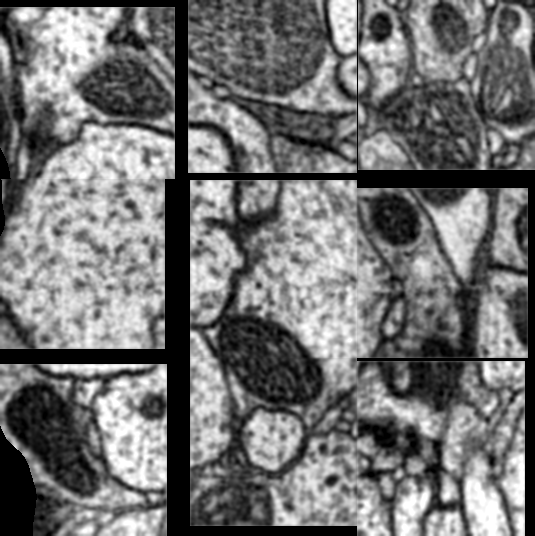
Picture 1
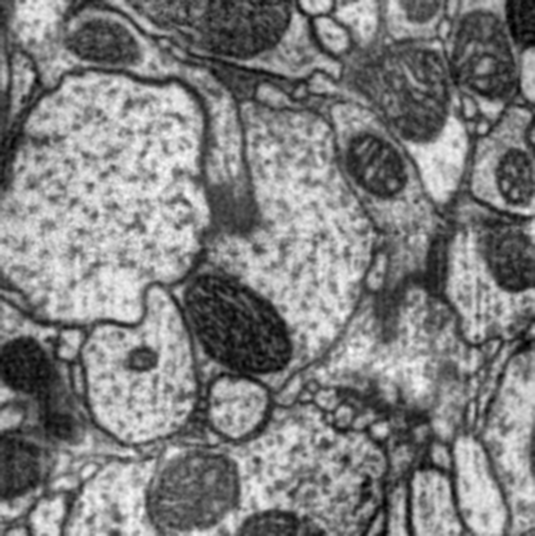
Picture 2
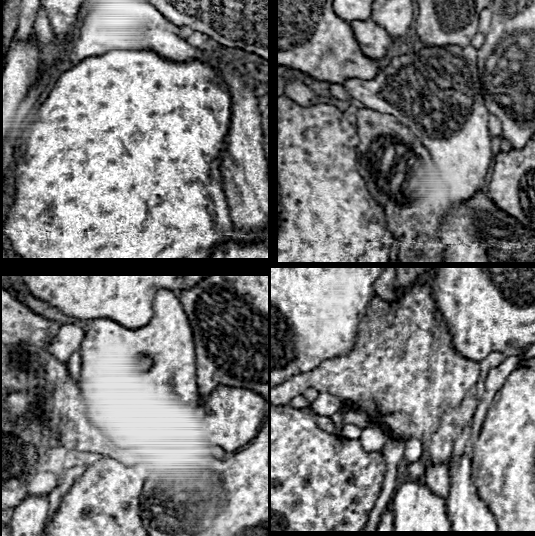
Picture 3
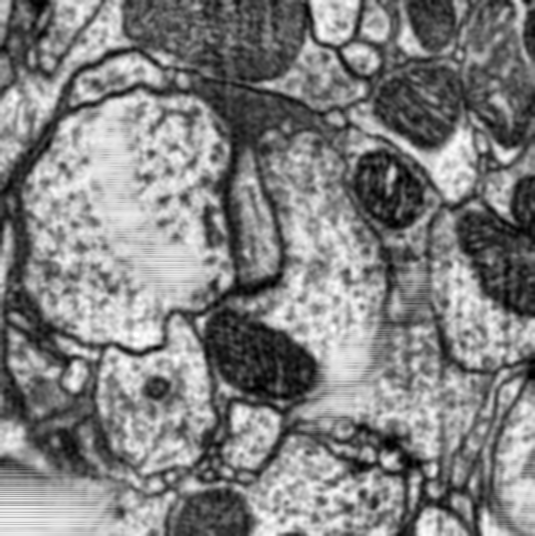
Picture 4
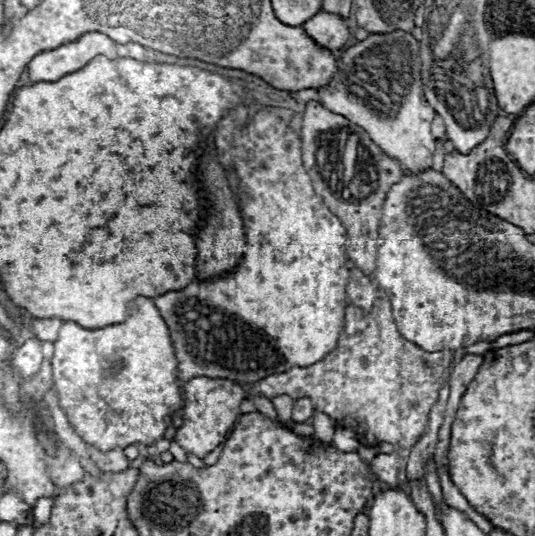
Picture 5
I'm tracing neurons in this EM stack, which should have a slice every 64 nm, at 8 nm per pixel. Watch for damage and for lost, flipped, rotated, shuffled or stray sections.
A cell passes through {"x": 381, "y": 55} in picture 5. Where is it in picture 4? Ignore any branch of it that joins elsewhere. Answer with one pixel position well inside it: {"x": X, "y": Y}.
{"x": 421, "y": 108}

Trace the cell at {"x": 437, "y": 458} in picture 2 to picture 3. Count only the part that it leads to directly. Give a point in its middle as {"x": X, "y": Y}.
{"x": 438, "y": 480}

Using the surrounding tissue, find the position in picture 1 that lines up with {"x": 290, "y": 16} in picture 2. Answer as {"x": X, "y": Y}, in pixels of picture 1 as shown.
{"x": 327, "y": 54}

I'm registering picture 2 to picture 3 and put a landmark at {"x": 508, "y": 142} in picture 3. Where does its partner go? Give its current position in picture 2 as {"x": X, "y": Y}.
{"x": 484, "y": 127}

